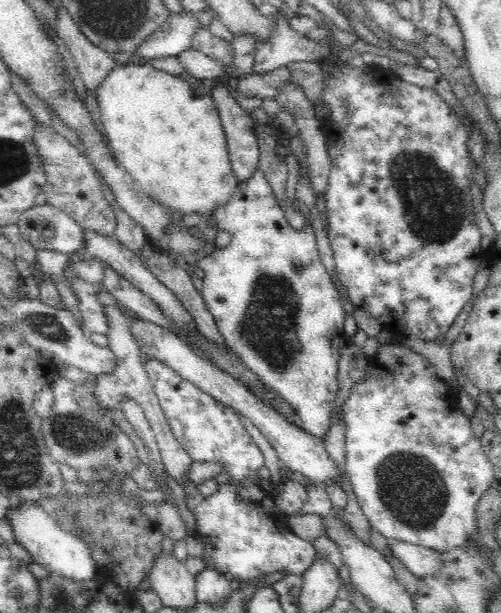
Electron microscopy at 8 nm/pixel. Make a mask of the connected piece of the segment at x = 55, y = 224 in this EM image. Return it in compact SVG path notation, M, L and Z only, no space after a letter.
M48 203L29 207L21 213L16 224L21 235L35 250L49 249L69 257L85 248L82 227Z

